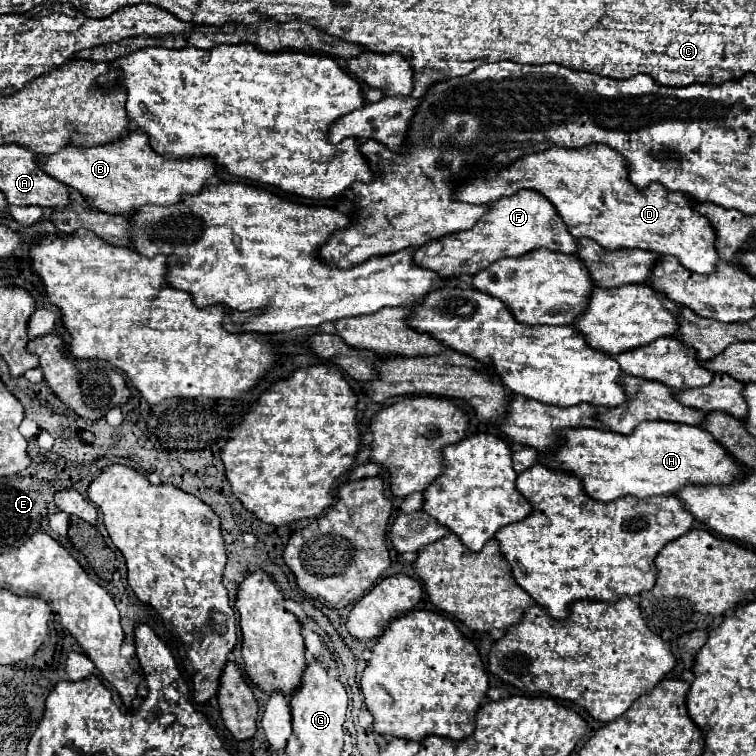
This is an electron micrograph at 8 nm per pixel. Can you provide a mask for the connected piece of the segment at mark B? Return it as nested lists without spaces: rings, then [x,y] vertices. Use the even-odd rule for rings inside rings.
[[[132,129],[126,137],[98,147],[84,149],[66,145],[60,153],[38,155],[38,165],[42,165],[42,171],[50,173],[50,177],[80,191],[86,201],[92,201],[96,209],[116,215],[134,213],[136,207],[146,203],[174,205],[184,195],[200,193],[216,171],[216,165],[210,157],[166,159],[158,155],[152,151],[148,135],[140,129]]]

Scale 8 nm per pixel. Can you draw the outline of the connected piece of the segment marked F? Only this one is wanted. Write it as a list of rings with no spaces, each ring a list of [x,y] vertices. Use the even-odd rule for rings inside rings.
[[[522,189],[510,197],[502,197],[500,201],[488,203],[488,211],[482,215],[480,221],[476,221],[472,229],[444,235],[436,239],[436,243],[436,255],[428,255],[426,243],[414,253],[414,263],[418,263],[418,267],[438,273],[444,279],[460,277],[460,273],[476,275],[478,271],[502,257],[522,257],[524,253],[530,253],[540,247],[558,253],[574,253],[578,247],[576,239],[568,233],[564,221],[554,211],[554,205],[550,205],[550,201],[544,195],[528,189]]]

